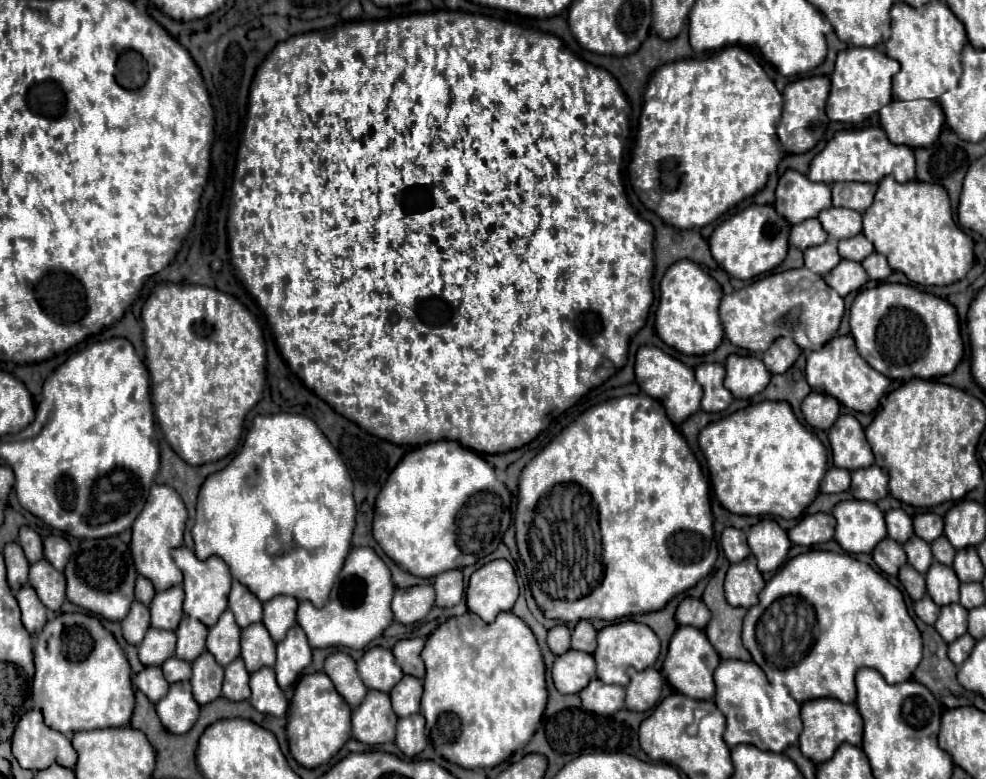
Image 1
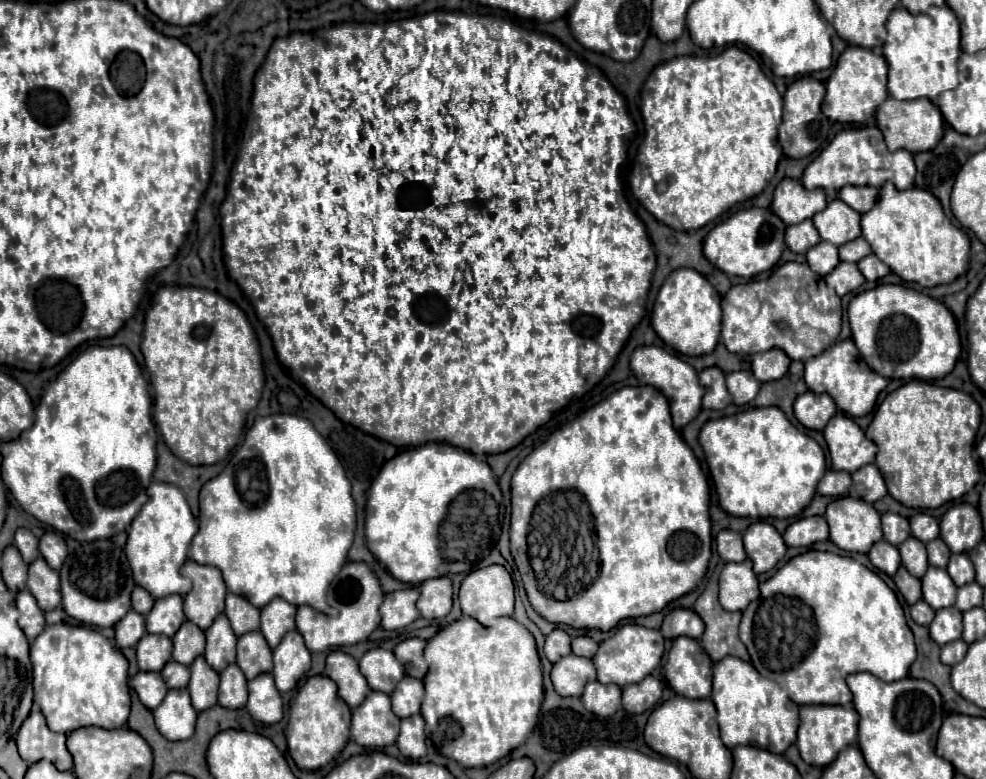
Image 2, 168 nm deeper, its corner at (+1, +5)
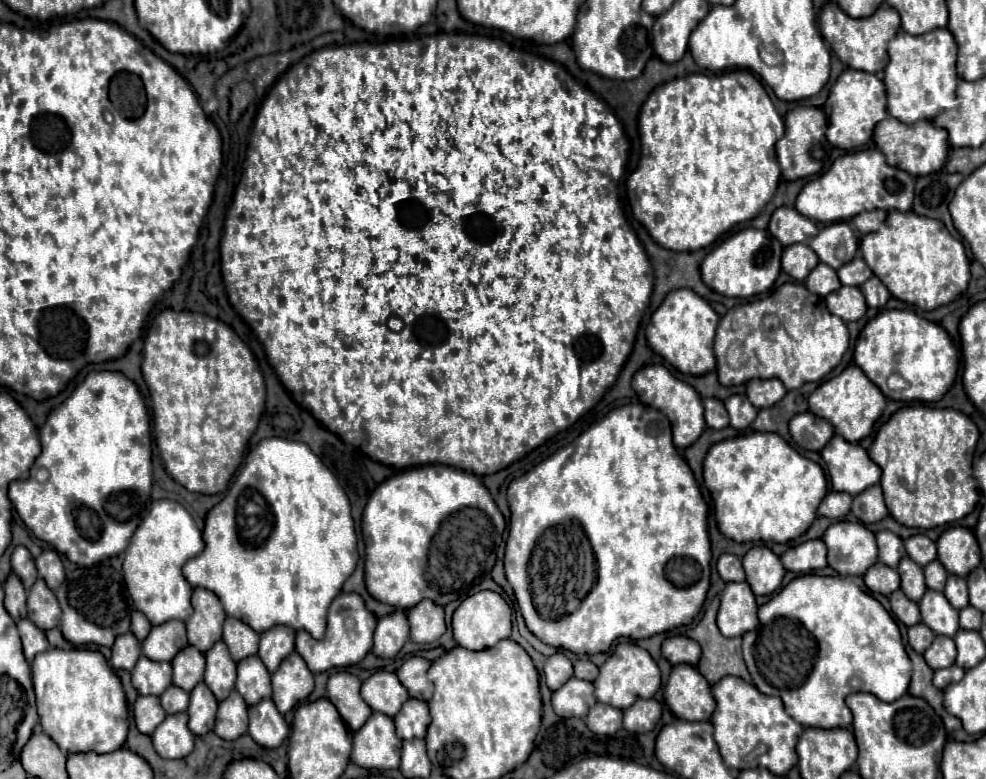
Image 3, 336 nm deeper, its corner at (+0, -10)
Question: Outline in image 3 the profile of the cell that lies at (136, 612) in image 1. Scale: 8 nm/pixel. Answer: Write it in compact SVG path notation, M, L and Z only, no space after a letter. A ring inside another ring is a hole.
M131 633L119 635L119 639L115 639L115 645L113 645L111 665L113 665L113 669L131 671L139 659L139 655L141 655L139 639L135 639L135 635L131 635Z

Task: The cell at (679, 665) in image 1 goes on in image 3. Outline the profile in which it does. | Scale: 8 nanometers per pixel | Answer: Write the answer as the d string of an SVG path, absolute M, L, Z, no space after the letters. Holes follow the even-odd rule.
M687 663L675 665L671 669L669 681L665 685L665 703L675 713L675 717L685 721L707 721L715 711L715 699L711 695L711 685L697 667Z

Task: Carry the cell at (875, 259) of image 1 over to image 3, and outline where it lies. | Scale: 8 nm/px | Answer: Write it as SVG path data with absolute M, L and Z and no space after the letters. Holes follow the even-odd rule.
M875 275L871 279L867 279L867 283L861 285L861 291L863 291L869 307L883 307L887 303L887 299L891 297L887 287L883 287L881 279Z

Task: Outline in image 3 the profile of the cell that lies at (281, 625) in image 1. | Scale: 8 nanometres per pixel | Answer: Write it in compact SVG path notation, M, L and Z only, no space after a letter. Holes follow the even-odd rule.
M275 625L261 633L259 657L263 659L269 673L275 673L279 663L295 649L295 631L285 625Z

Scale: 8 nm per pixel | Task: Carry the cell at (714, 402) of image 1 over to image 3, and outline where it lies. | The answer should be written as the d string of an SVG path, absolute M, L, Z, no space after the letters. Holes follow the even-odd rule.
M707 397L707 399L703 399L703 407L705 407L707 427L723 429L729 425L727 423L727 409L723 407L723 401L719 401L715 397Z

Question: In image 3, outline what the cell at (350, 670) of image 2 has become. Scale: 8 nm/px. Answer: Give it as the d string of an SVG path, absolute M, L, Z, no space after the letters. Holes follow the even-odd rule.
M345 671L333 673L327 681L327 697L331 699L331 703L335 703L339 715L351 731L357 731L371 715L371 707L363 703L359 689L361 681Z

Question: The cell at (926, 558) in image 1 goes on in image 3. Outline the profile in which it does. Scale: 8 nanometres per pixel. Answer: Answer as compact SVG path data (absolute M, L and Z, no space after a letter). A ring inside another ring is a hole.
M903 557L899 567L897 567L897 571L901 575L901 589L903 589L903 593L911 601L919 601L923 597L923 593L927 591L925 579L923 579L923 567L919 567L913 559Z

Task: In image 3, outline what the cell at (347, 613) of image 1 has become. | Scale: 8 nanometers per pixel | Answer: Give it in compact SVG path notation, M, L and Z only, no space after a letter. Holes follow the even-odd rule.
M339 593L329 607L325 637L321 641L315 641L309 633L297 631L295 649L305 659L307 667L313 673L321 673L331 667L347 667L347 665L359 663L371 651L375 623L377 623L377 617L371 615L371 611L367 611L367 605L363 603L363 599L359 599L359 595Z

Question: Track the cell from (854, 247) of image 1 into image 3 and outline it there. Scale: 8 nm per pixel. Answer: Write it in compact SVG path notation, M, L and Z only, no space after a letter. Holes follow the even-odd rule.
M855 257L853 261L839 267L837 275L843 285L857 285L859 287L861 283L865 283L873 275L873 271L867 267L867 263L861 257Z

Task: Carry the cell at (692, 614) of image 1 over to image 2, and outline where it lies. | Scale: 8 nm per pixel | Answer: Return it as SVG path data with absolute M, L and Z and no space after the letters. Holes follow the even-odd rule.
M678 608L678 610L672 610L662 626L660 626L660 634L664 638L678 638L678 636L688 636L688 638L694 638L698 640L702 636L704 628L702 628L702 620L698 620L698 616L694 616L692 610L684 610L684 608Z

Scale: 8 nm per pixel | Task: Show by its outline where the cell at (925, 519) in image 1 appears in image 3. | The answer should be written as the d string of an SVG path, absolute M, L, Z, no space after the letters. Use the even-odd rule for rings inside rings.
M913 535L905 539L905 549L907 549L907 555L921 567L931 563L937 557L937 547L927 535Z

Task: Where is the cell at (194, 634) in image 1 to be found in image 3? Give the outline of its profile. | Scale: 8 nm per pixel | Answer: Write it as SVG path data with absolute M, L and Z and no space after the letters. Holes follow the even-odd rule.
M191 645L181 649L171 661L171 665L173 665L173 685L185 691L191 691L203 679L203 671L205 671L203 653L195 651L195 647Z

